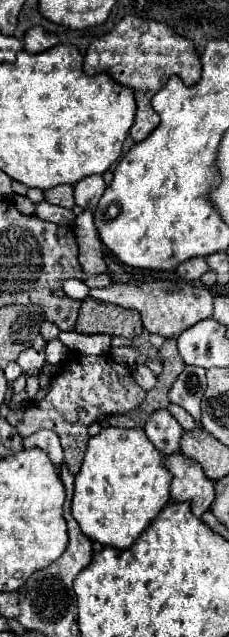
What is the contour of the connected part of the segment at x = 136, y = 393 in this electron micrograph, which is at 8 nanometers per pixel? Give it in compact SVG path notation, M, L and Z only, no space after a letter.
M110 354L102 356L78 356L76 360L64 362L56 376L52 378L52 386L48 394L26 406L20 424L16 426L18 434L26 438L42 428L54 430L60 436L64 448L64 464L72 474L78 474L82 456L88 444L88 426L96 422L102 414L114 412L130 412L142 404L146 390L136 384L132 370L124 364L114 362Z

